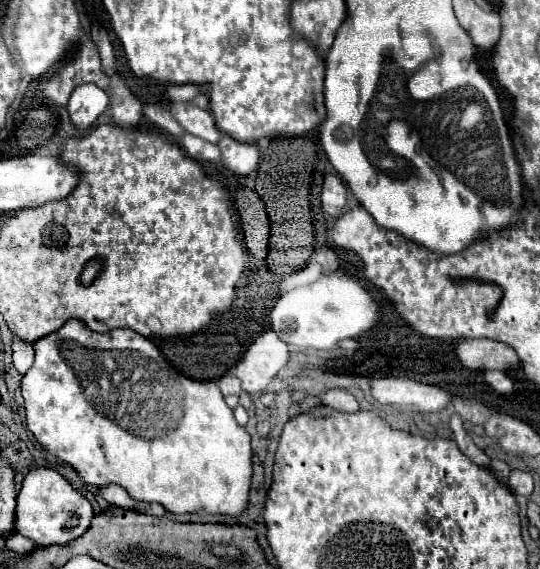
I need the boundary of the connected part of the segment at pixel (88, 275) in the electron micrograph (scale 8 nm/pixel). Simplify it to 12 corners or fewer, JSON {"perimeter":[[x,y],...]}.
{"perimeter":[[99,258],[91,259],[81,273],[83,285],[93,283],[101,271]]}

